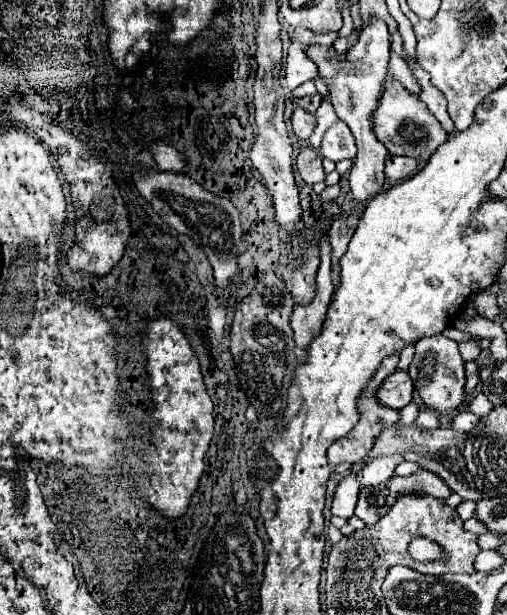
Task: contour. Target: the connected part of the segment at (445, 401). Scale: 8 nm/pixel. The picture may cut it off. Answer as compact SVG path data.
M444 334L428 336L416 342L416 354L410 364L410 376L422 402L440 414L440 426L448 428L450 420L458 414L458 406L464 402L464 360L458 352L458 344Z

